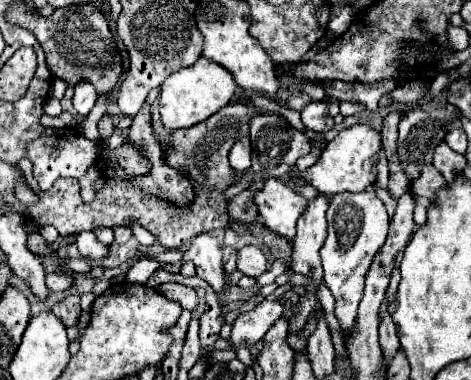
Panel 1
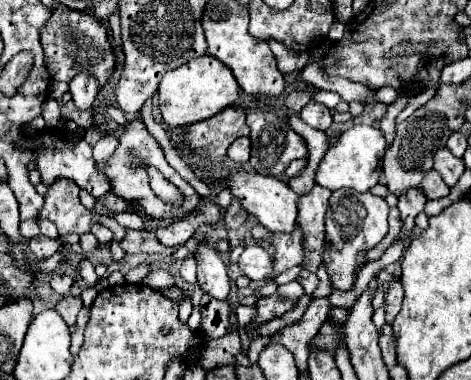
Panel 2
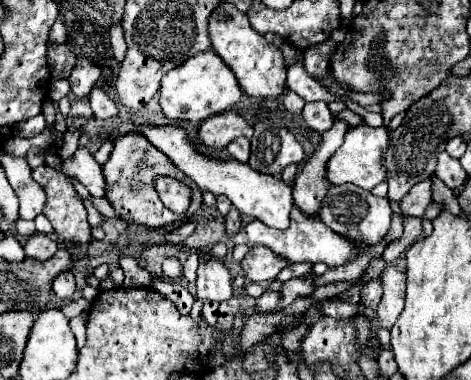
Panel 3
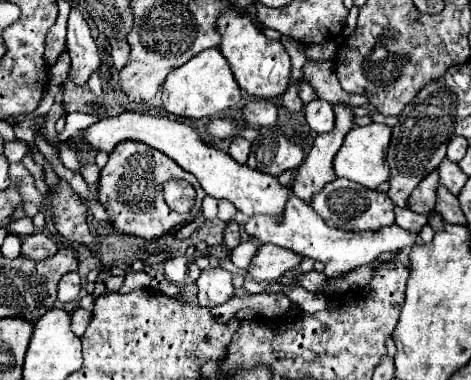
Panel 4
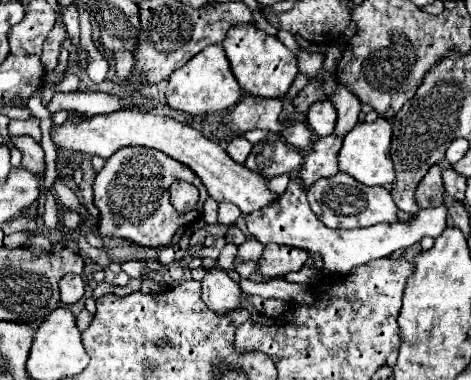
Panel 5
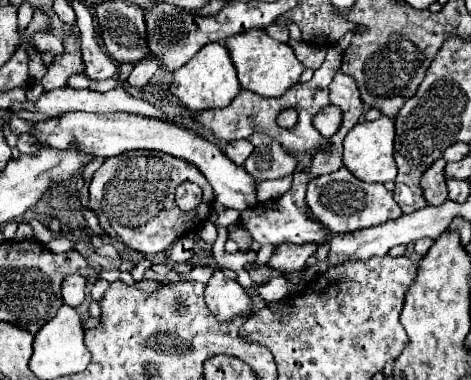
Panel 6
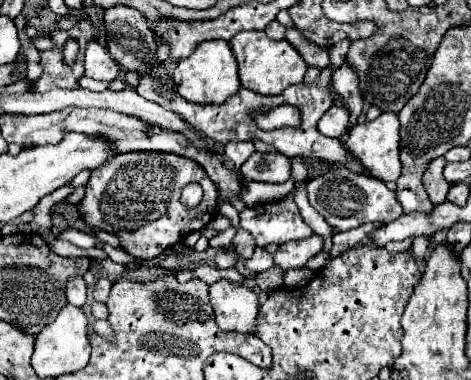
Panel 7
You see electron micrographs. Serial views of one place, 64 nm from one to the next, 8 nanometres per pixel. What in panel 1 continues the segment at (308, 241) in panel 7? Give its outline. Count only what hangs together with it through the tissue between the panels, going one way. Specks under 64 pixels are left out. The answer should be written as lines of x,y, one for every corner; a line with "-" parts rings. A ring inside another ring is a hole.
244,246
242,250
238,250
238,264
236,264
236,268
244,276
258,278
260,274
264,274
268,270
268,260
266,260
264,252
258,246

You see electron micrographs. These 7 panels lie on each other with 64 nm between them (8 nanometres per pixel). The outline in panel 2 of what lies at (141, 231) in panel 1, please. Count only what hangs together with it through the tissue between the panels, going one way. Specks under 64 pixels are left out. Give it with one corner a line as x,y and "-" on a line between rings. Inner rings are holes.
120,212
111,216
120,226
126,226
126,228
134,228
134,230
142,230
144,222
134,214
134,212

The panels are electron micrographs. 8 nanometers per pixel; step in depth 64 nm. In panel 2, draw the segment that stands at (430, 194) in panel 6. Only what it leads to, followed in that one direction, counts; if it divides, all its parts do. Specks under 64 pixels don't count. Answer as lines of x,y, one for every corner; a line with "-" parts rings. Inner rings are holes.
412,188
412,192
406,192
404,196
398,198
398,210
400,210
400,218
402,218
402,232
400,232
400,238
406,238
412,228
414,228
414,218
424,210
424,204
426,204
426,194
422,188

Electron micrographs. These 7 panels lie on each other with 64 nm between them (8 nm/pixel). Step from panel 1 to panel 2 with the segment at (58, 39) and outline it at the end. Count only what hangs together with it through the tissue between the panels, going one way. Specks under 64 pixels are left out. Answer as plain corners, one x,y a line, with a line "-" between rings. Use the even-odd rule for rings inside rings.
60,4
56,6
50,24
46,24
40,40
46,52
46,68
54,80
70,80
72,76
76,76
76,72
92,72
92,76
96,76
102,86
112,76
114,50
108,42
106,28
98,20
94,20
94,16

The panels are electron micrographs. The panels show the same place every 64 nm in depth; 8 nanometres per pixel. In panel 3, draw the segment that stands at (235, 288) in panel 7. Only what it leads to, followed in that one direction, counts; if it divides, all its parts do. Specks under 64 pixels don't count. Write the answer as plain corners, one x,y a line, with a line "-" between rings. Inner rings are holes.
214,260
200,264
198,268
198,298
194,302
190,314
199,318
202,310
202,302
224,302
232,298
232,276
224,264
218,264

